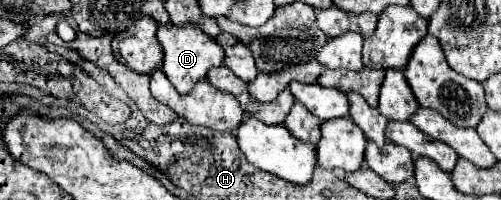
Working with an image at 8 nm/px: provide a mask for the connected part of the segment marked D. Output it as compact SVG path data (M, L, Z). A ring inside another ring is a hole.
M168 25L168 29L158 29L158 41L164 47L162 71L180 93L188 93L196 81L206 77L210 67L218 67L224 61L224 51L216 43L216 39L204 37L200 29L194 29L194 25Z

